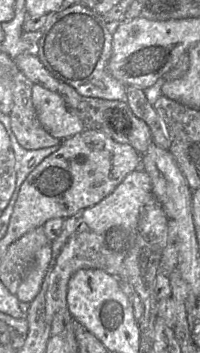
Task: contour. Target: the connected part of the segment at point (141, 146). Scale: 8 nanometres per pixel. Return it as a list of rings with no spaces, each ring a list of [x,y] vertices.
[[[59,82],[57,92],[62,97],[66,108],[82,120],[85,128],[101,131],[117,143],[128,144],[141,156],[153,142],[149,126],[134,115],[126,101],[84,97],[78,94],[73,87],[63,82]]]

